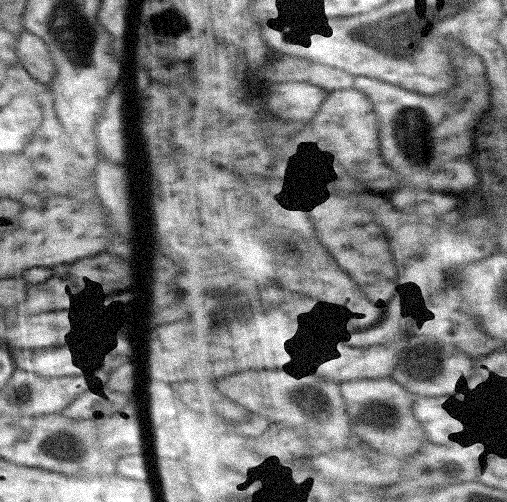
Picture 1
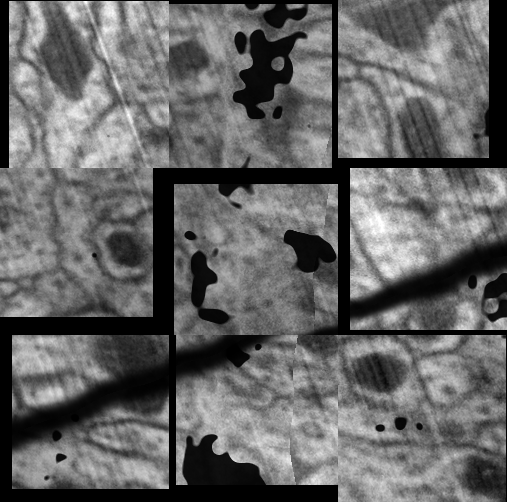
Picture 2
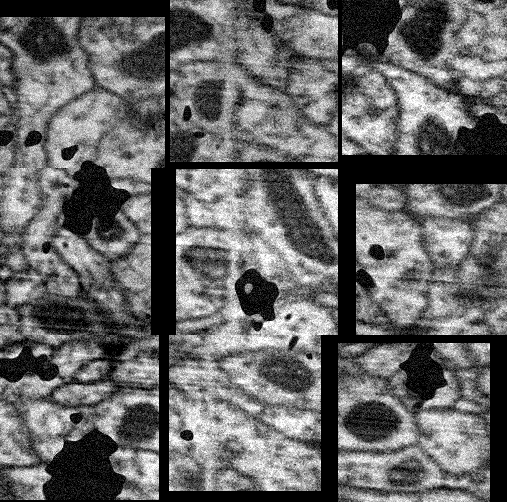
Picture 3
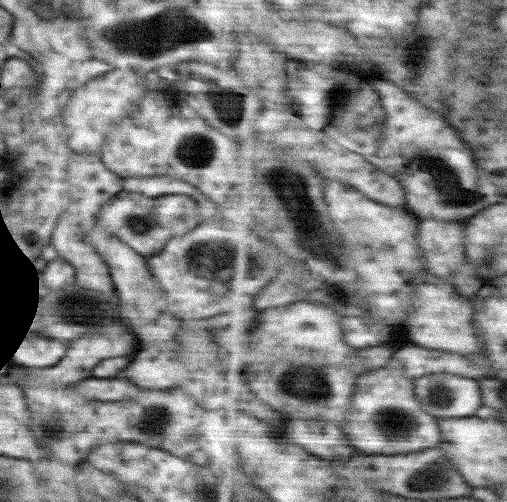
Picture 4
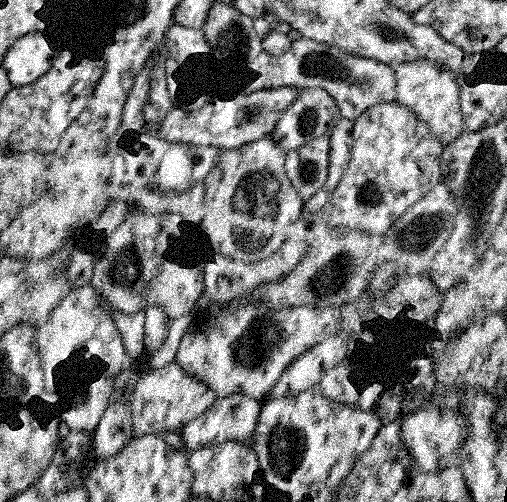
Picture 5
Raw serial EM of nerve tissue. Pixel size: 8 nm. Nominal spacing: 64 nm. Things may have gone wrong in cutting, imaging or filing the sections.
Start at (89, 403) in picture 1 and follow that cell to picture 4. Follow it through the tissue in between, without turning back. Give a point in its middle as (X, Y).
(104, 390)

